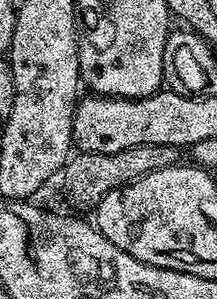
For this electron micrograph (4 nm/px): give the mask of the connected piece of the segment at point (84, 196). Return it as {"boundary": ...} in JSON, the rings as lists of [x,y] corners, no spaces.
{"boundary":[[[138,146],[116,154],[75,153],[64,165],[60,179],[67,200],[78,208],[95,209],[112,189],[121,188],[154,170],[171,168],[179,163],[180,150],[172,146]]]}

